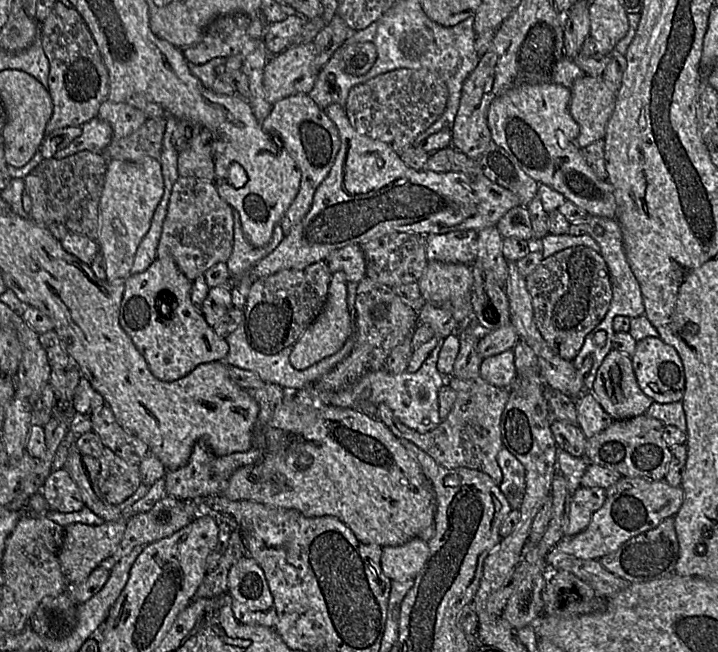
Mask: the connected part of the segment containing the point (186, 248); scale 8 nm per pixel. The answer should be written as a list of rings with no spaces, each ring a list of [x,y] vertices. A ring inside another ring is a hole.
[[[179,177],[173,183],[167,211],[162,223],[157,258],[171,257],[179,271],[189,280],[203,278],[205,272],[218,263],[226,263],[233,251],[234,219],[232,207],[217,192],[214,180]]]

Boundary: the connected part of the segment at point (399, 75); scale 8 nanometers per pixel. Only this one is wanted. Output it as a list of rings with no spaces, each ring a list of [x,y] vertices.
[[[400,68],[377,75],[365,83],[352,87],[343,108],[350,124],[357,132],[387,143],[396,153],[401,155],[407,147],[413,145],[417,136],[442,116],[446,104],[447,87],[437,74],[425,68]]]

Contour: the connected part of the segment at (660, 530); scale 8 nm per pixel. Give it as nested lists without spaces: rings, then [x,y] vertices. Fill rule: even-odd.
[[[668,517],[655,528],[634,536],[619,549],[607,554],[599,561],[609,572],[626,580],[629,584],[634,584],[674,574],[678,557],[679,544],[674,526],[674,517]]]

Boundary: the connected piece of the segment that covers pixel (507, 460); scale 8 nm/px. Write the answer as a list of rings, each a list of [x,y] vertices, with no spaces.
[[[503,447],[498,452],[496,460],[503,476],[499,488],[512,509],[518,509],[525,493],[525,468],[514,455]]]

